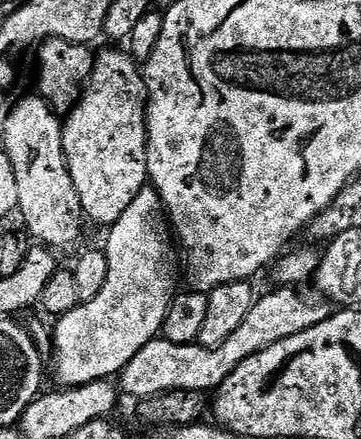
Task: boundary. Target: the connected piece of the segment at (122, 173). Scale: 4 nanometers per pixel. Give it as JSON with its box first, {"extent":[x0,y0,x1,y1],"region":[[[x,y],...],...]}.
{"extent":[62,50,147,229],"region":[[[125,50],[106,51],[98,55],[88,82],[74,108],[62,124],[64,157],[72,173],[72,185],[80,197],[82,214],[87,220],[99,223],[102,229],[124,217],[124,209],[132,205],[136,193],[147,186],[146,173],[146,81],[139,64]]]}

